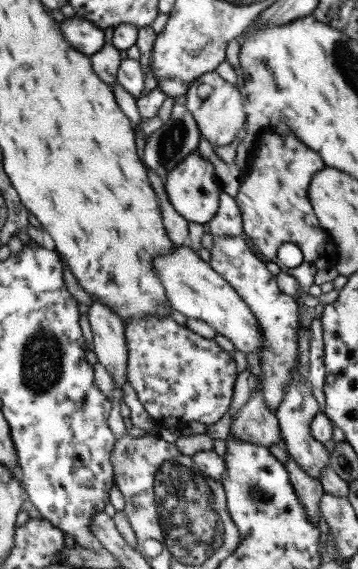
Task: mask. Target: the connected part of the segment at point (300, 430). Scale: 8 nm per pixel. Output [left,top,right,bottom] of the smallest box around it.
[276,297,329,481]

